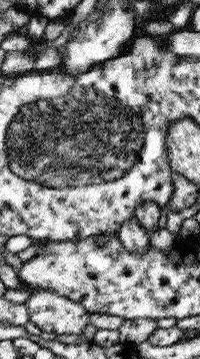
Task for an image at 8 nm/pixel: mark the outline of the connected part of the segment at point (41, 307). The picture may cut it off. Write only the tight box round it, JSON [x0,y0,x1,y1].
[26,288,91,335]

